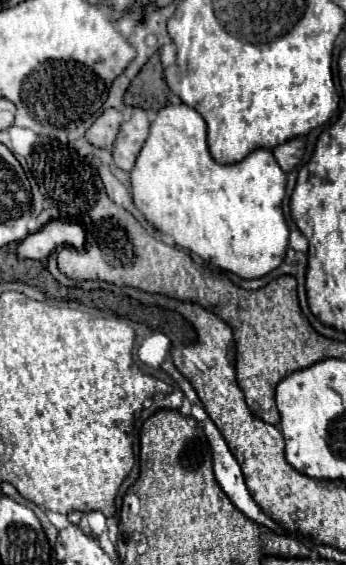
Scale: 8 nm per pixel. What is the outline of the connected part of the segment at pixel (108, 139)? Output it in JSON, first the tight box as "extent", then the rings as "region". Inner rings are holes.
{"extent":[86,108,124,150],"region":[[[114,108],[104,110],[104,114],[98,116],[96,122],[88,128],[86,140],[88,140],[90,144],[98,146],[98,148],[112,150],[112,146],[114,146],[114,142],[116,142],[116,134],[118,134],[118,130],[120,130],[120,122],[124,122],[120,110],[114,110]]]}

